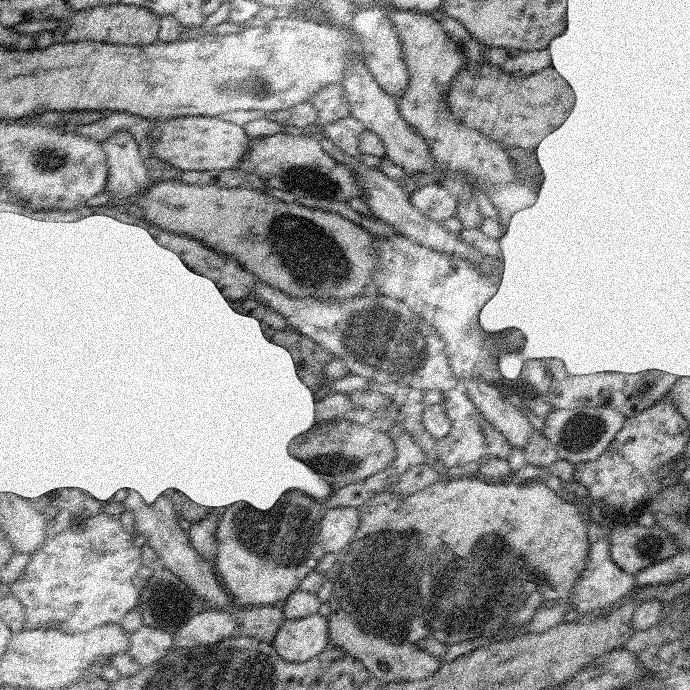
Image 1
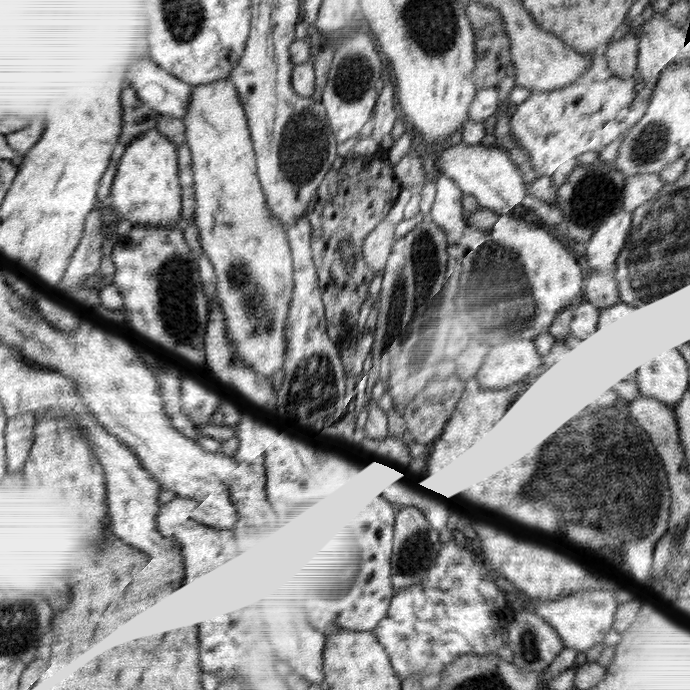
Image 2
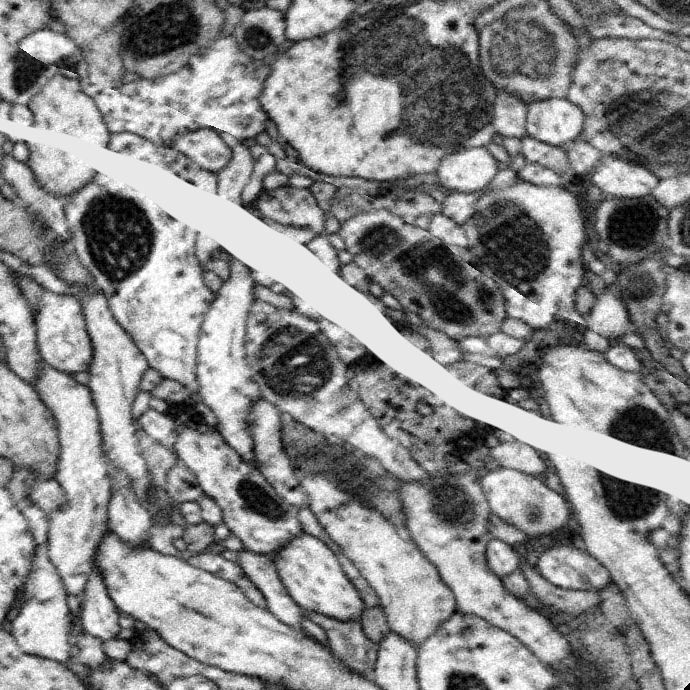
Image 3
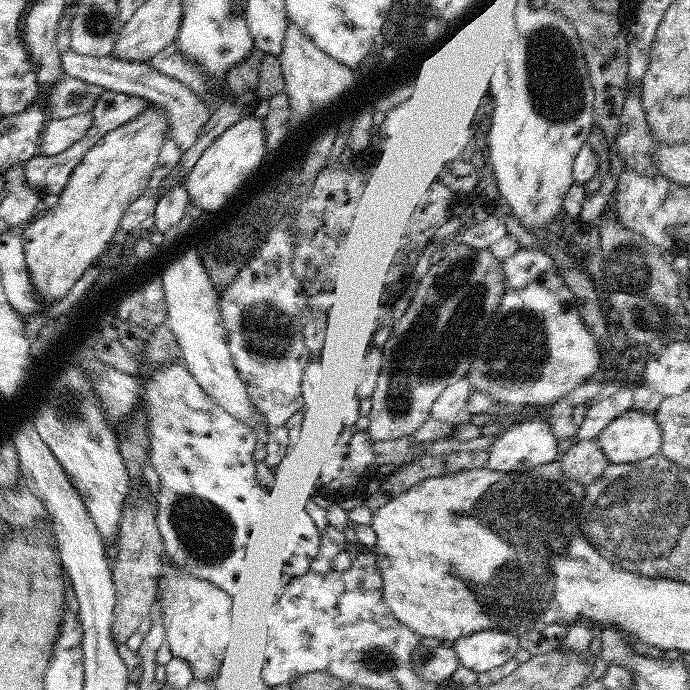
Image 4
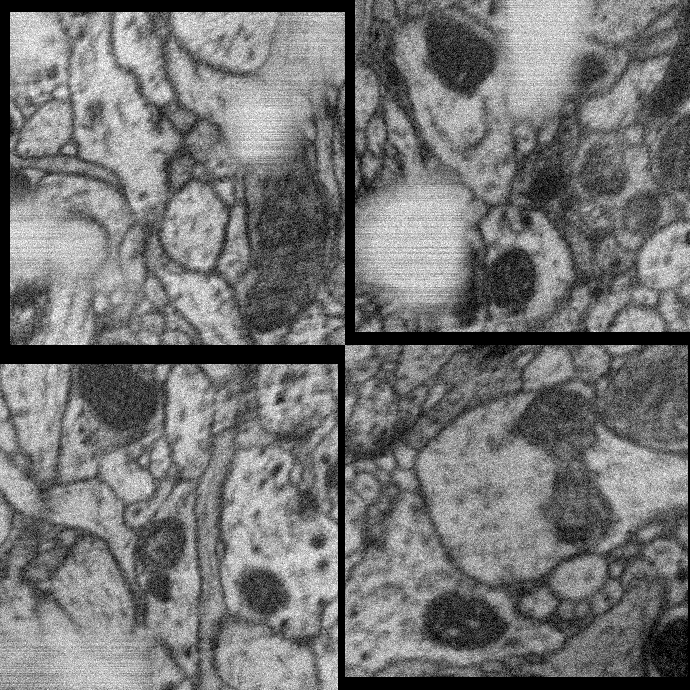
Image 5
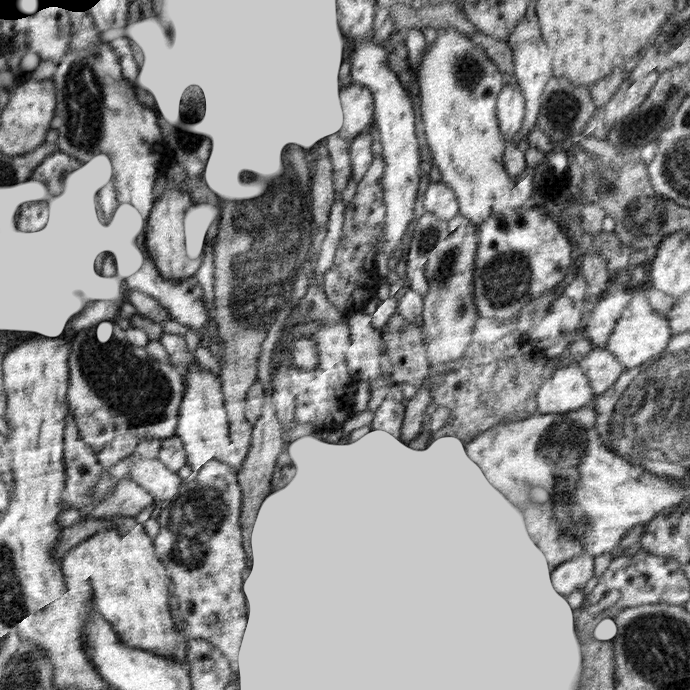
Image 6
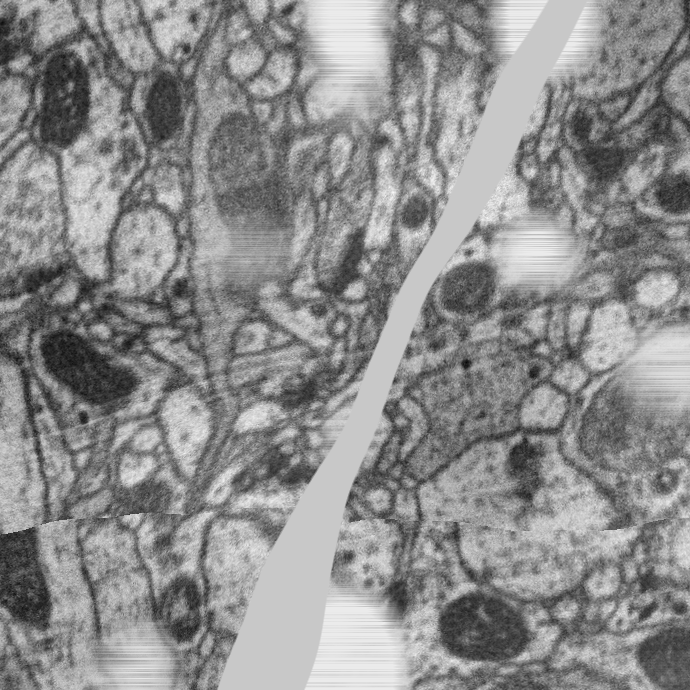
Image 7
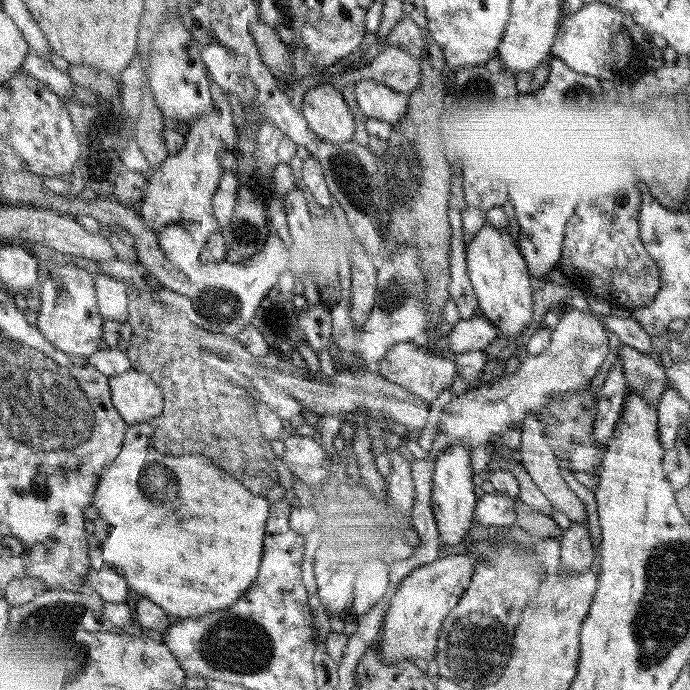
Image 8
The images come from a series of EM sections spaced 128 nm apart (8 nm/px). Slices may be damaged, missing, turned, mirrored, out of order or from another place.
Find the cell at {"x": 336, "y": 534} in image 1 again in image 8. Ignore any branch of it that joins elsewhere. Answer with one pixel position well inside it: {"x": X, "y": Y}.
{"x": 135, "y": 398}

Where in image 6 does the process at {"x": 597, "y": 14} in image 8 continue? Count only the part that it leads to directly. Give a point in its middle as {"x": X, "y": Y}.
{"x": 36, "y": 27}

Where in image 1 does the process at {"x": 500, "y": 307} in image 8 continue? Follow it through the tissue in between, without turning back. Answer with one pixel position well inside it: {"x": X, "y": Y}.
{"x": 194, "y": 144}

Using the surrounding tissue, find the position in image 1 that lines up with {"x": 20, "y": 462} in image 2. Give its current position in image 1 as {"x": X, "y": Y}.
{"x": 531, "y": 71}

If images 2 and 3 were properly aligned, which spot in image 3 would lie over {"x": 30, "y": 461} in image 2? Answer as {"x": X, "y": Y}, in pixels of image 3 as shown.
{"x": 23, "y": 476}

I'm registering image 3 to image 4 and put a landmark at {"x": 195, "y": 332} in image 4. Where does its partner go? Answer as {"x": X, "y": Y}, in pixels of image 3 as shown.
{"x": 225, "y": 392}

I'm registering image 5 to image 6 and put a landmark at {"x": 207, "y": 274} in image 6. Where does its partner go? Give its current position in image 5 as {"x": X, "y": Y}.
{"x": 229, "y": 275}

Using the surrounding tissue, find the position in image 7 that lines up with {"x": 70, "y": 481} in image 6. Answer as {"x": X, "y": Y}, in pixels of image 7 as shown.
{"x": 42, "y": 470}

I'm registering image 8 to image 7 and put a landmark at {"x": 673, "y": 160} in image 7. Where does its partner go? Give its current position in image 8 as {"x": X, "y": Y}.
{"x": 17, "y": 125}

